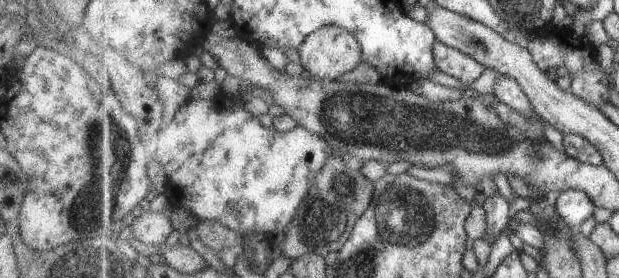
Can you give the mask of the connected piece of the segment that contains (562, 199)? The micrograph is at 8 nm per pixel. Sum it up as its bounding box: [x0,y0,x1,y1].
[555,188,596,229]

